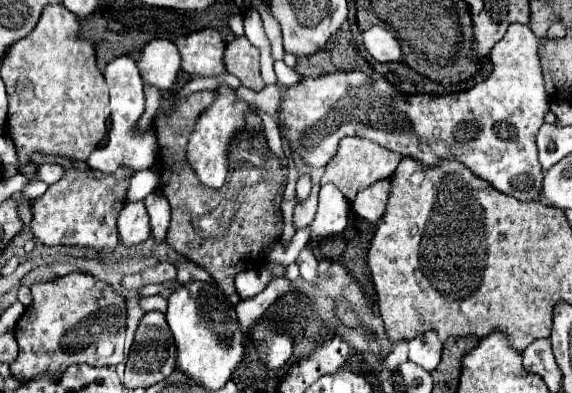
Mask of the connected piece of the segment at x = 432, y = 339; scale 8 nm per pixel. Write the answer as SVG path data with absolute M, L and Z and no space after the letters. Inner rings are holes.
M427 330L421 336L409 340L409 360L423 366L427 372L435 370L441 360L441 340L435 330Z

